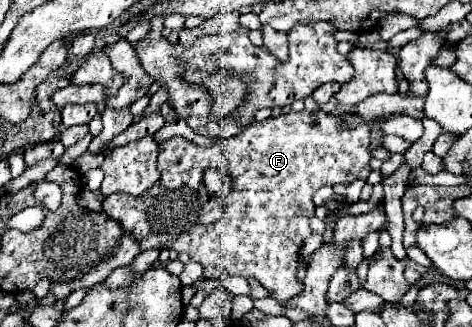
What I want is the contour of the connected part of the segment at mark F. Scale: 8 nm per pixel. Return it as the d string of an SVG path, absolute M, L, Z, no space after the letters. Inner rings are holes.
M300 111L300 113L282 113L278 117L270 117L262 123L252 123L244 133L236 135L236 137L230 137L226 141L220 141L220 143L214 143L214 145L208 145L208 147L200 147L184 137L172 137L164 143L160 143L160 153L158 153L158 173L160 173L160 181L154 183L146 193L134 197L134 195L108 195L104 201L102 201L102 207L104 211L108 213L110 219L118 221L122 225L122 229L126 233L134 233L134 237L138 237L138 245L142 245L142 251L148 251L148 249L174 249L178 253L188 253L192 257L192 261L198 261L202 267L204 267L204 277L214 277L214 279L228 279L228 277L234 277L234 275L240 275L240 277L254 277L260 281L262 287L266 287L274 299L278 299L278 303L286 303L288 299L292 299L294 295L298 295L302 291L302 285L296 281L296 269L298 269L298 259L300 259L300 249L304 245L304 241L312 235L312 229L310 229L310 217L314 215L314 209L316 205L312 203L312 197L314 193L324 187L324 185L350 185L354 179L366 179L368 173L370 173L370 167L368 167L368 161L370 161L370 127L368 123L364 121L362 123L362 117L354 117L354 113L344 113L344 115L330 115L330 113L324 113L324 111L316 111L316 113L308 113L308 111ZM210 167L216 167L216 169L222 169L222 171L228 171L232 175L232 179L238 179L238 189L230 193L230 197L218 197L214 193L208 191L208 187L204 185L202 181L202 173Z

